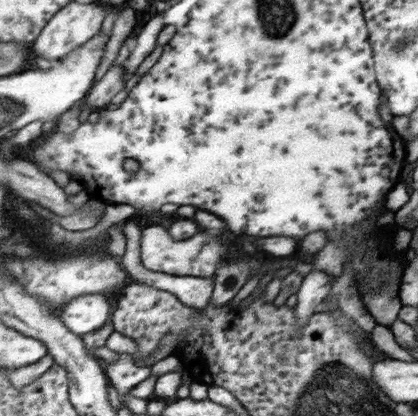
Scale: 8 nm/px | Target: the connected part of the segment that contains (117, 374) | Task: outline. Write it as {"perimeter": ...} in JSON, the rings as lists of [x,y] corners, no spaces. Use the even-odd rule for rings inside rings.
{"perimeter":[[[118,353],[118,358],[107,366],[107,377],[110,379],[118,394],[122,397],[130,392],[140,382],[148,380],[153,374],[150,366],[140,366],[133,362],[133,355]]]}

